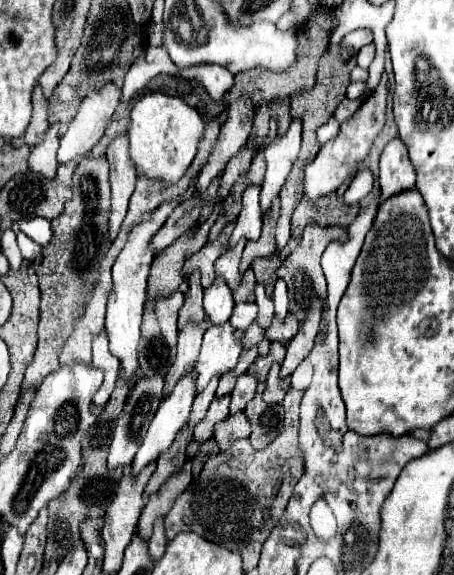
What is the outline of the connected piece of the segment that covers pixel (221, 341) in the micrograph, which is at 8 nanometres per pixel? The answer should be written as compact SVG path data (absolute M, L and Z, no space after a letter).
M230 323L208 327L196 363L196 393L200 393L214 375L224 375L234 369L240 353L242 343L240 339L236 339Z

